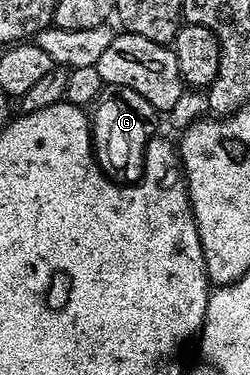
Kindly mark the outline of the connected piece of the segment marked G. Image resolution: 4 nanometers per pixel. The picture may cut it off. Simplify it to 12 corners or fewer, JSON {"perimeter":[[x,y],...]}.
{"perimeter":[[120,86],[104,89],[93,146],[113,182],[143,173],[157,111]]}

